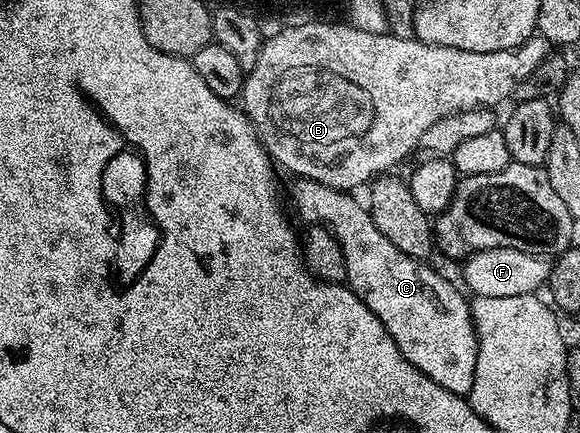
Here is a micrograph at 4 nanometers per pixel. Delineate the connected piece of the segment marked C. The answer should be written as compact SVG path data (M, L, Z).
M296 177L295 183L291 186L291 202L295 205L295 210L307 222L319 222L315 224L325 224L326 229L330 231L336 242L343 248L343 263L347 269L345 279L346 285L350 286L351 291L361 298L369 309L373 312L373 316L377 316L377 320L381 320L381 324L385 324L385 328L389 332L389 336L393 336L393 340L397 344L397 348L405 356L405 360L409 360L409 364L413 364L421 372L425 372L425 376L429 376L431 380L437 384L441 384L443 388L449 392L460 396L470 395L473 388L473 380L475 379L475 364L477 352L479 351L478 339L475 337L475 323L471 320L471 302L463 299L464 291L458 285L454 286L447 278L442 278L437 271L431 266L426 266L423 262L418 262L418 257L406 254L401 248L397 248L397 244L393 244L393 240L389 240L381 232L381 228L377 228L377 224L373 224L371 219L371 211L366 205L363 206L357 199L346 190L334 190L332 186L327 186L324 182L315 182L312 178Z

